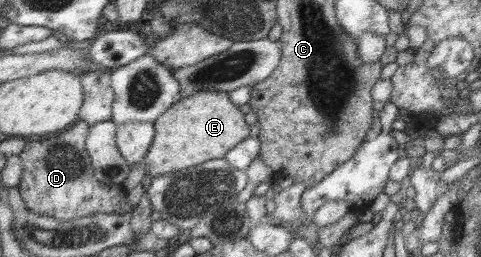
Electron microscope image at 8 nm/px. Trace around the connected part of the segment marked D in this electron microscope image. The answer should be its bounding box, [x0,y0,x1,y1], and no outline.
[16,121,129,221]

